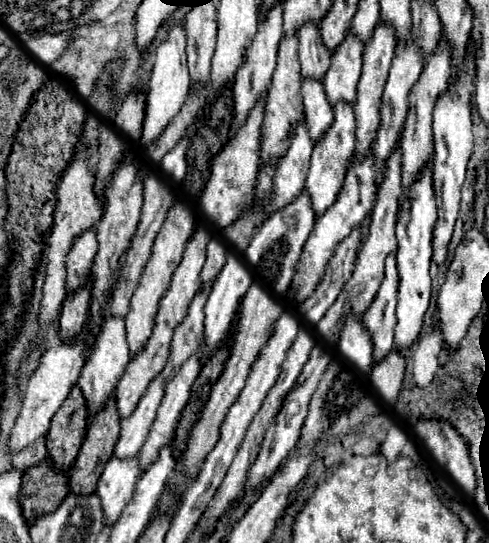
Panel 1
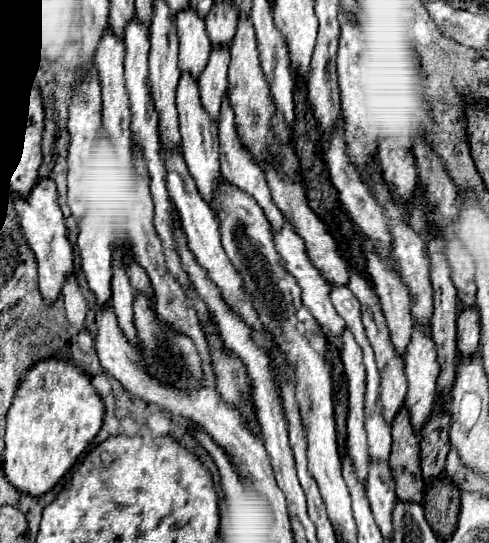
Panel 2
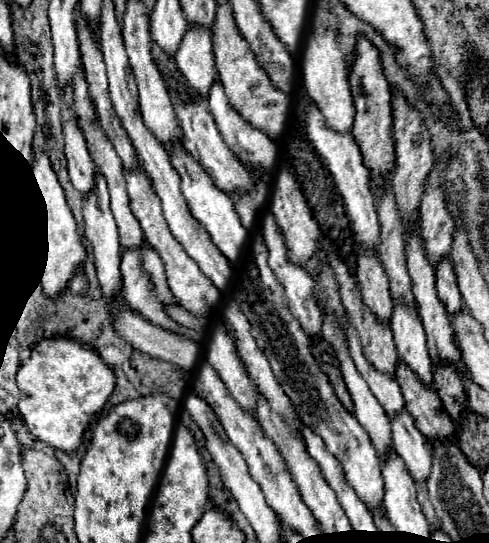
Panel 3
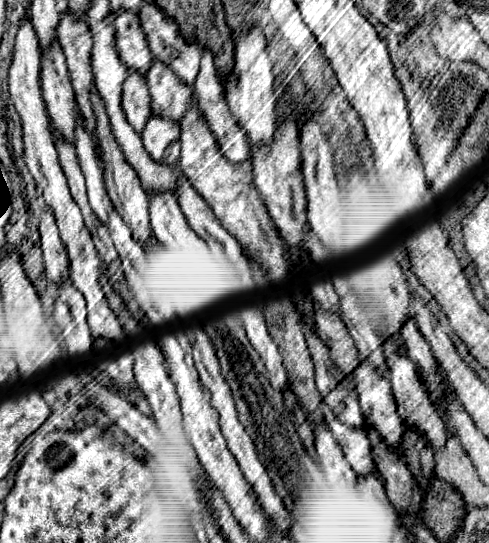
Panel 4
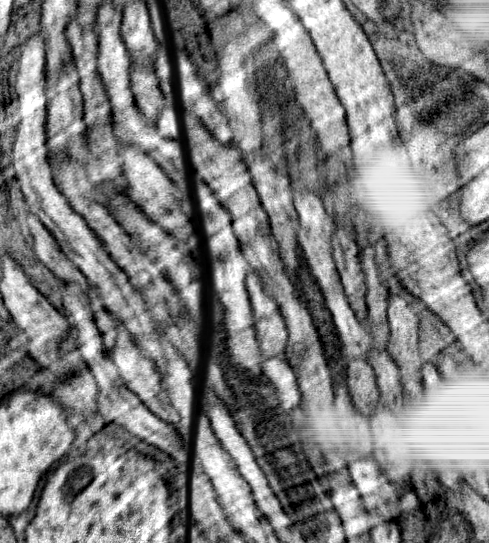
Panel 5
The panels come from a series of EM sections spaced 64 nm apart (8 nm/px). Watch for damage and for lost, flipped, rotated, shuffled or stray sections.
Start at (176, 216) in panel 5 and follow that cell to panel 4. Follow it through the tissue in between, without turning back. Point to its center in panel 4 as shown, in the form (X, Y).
(126, 191)

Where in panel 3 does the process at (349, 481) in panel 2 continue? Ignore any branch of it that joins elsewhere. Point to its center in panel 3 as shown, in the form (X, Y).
(404, 510)

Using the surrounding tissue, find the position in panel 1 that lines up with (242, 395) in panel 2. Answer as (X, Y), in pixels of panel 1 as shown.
(281, 427)

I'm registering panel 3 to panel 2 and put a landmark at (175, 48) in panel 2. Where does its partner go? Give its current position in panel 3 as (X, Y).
(146, 7)

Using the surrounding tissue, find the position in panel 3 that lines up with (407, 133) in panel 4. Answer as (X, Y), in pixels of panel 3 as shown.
(432, 42)

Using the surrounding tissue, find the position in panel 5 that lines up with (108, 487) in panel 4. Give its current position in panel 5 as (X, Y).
(119, 492)

